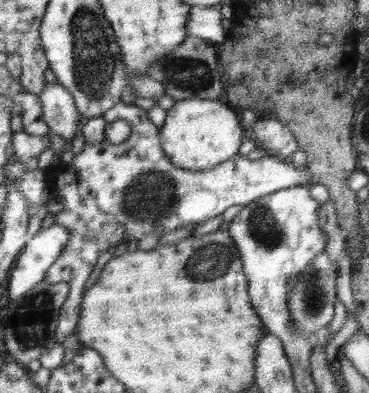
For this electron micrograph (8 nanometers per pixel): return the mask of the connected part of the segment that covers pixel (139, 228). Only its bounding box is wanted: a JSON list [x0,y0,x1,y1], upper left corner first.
[41,101,311,342]

